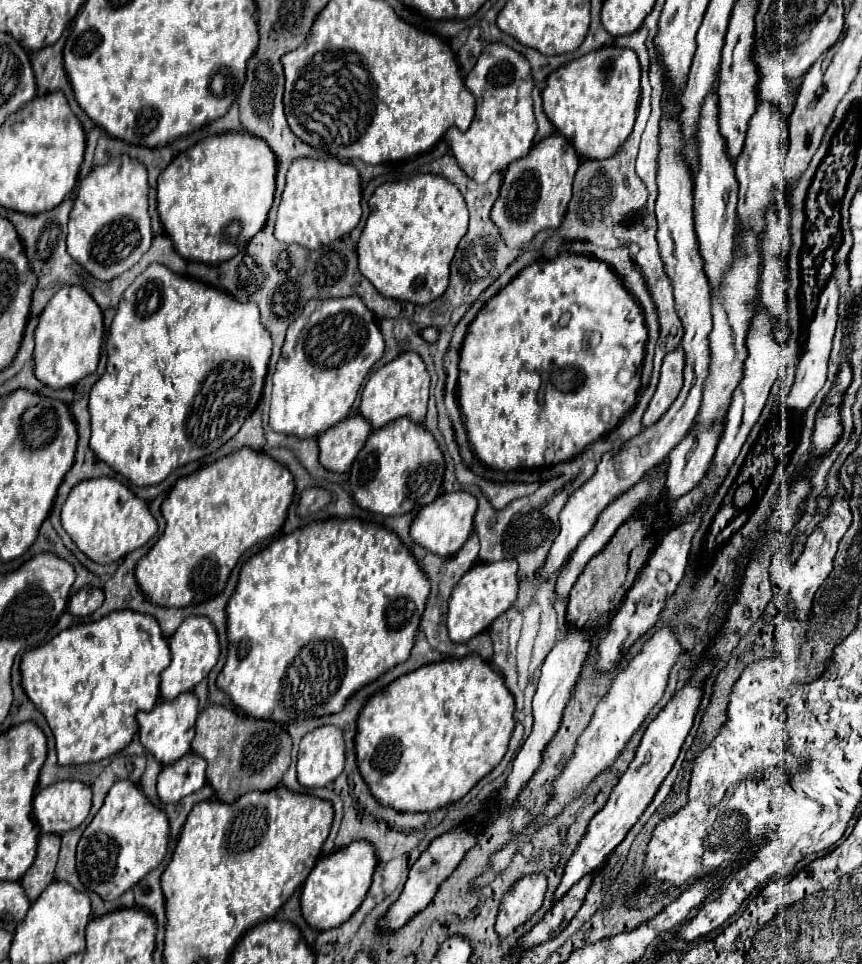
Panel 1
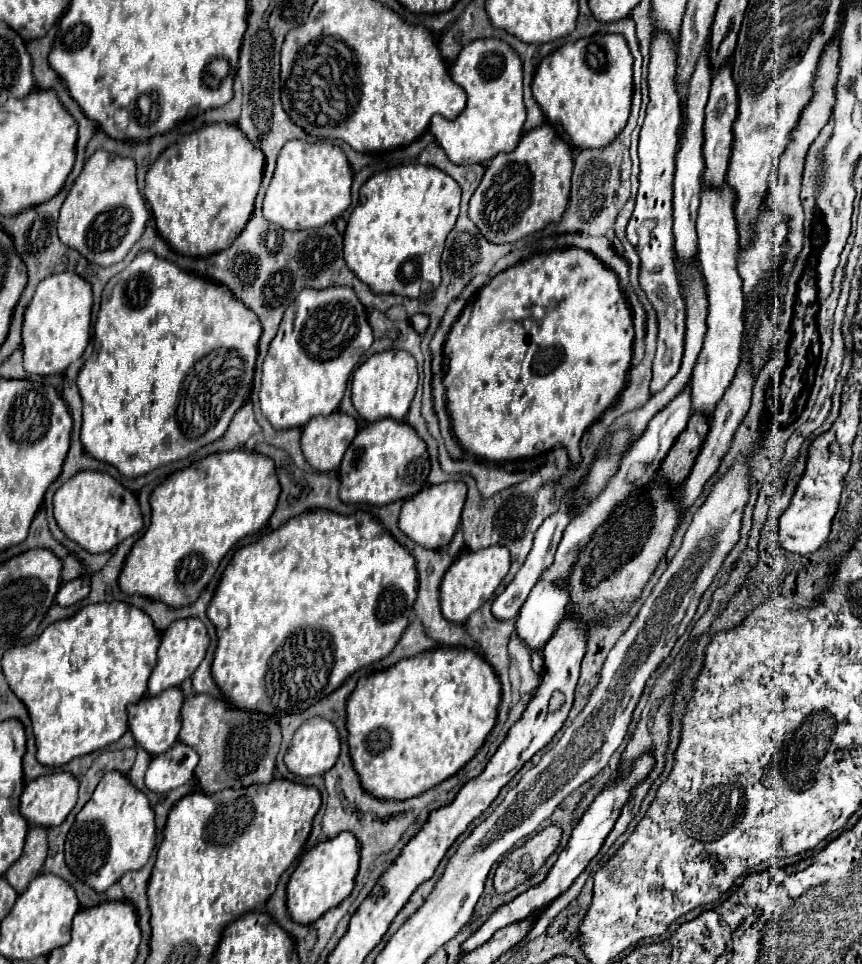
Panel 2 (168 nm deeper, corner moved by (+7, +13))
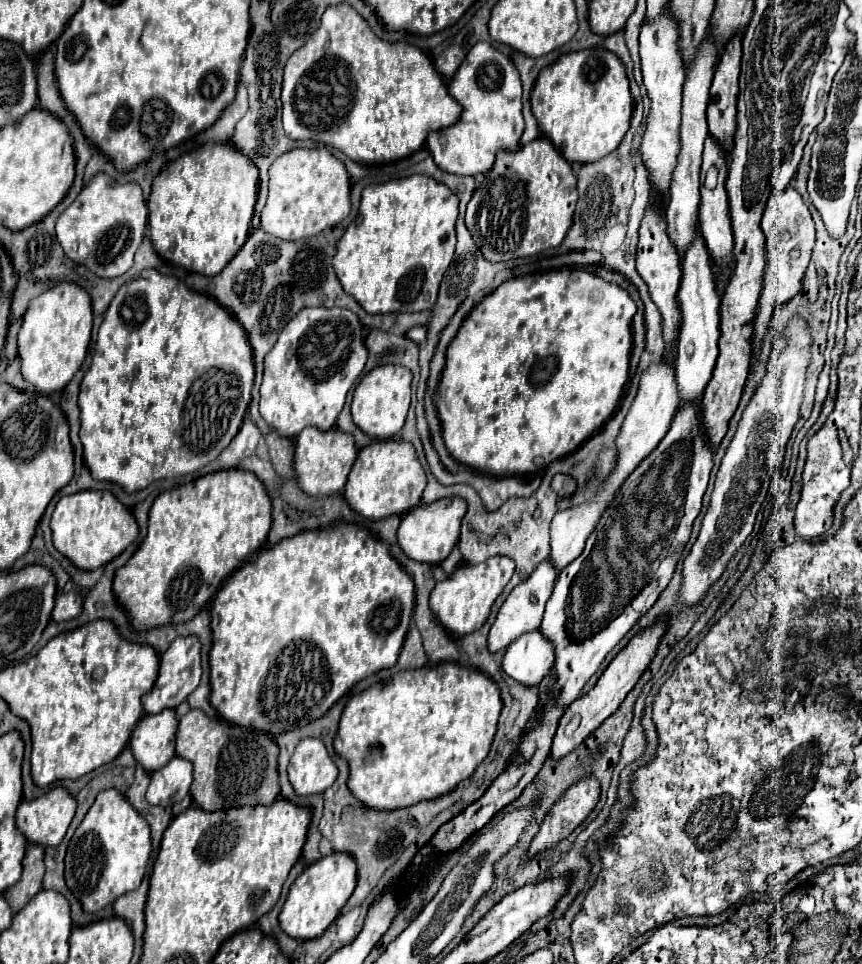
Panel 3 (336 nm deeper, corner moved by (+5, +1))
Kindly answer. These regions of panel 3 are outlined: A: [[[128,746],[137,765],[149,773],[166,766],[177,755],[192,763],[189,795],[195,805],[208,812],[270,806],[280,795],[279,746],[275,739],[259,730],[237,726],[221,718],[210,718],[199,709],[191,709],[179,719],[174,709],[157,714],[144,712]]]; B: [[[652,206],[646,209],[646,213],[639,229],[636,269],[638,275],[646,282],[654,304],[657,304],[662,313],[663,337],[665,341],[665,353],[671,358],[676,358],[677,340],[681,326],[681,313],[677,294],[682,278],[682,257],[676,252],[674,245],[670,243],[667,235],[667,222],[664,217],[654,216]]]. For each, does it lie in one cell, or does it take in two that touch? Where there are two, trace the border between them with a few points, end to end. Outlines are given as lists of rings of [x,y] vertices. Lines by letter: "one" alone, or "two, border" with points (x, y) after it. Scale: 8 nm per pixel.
A: two, border (179, 719), (174, 736), (176, 755)
B: one

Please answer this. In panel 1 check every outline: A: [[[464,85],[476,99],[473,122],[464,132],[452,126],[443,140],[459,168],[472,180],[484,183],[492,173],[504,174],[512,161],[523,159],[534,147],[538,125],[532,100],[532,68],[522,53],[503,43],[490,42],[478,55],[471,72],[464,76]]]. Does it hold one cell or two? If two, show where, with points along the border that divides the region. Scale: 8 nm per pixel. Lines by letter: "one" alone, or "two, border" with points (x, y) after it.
A: one

